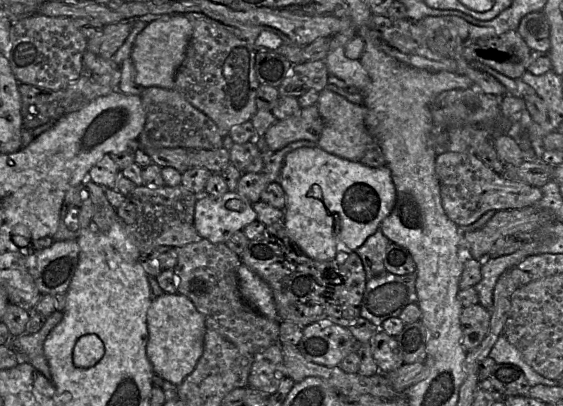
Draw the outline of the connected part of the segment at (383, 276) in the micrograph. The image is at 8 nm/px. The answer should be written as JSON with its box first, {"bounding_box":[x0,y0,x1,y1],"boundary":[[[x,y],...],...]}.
{"bounding_box":[360,271,417,328],"boundary":[[[383,271],[366,282],[360,304],[360,316],[380,328],[389,318],[397,318],[403,309],[417,303],[416,273],[395,275]]]}

